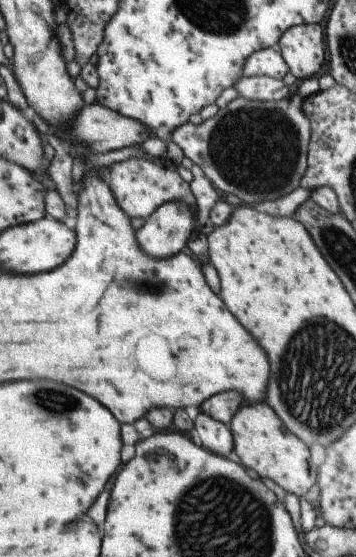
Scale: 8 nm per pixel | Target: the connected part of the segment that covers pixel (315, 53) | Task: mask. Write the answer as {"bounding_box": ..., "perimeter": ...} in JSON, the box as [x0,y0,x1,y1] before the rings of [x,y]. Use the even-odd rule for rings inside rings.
{"bounding_box":[276,24,326,81],"perimeter":[[[300,24],[289,27],[278,39],[276,49],[298,81],[312,78],[326,61],[323,31],[318,24]]]}

